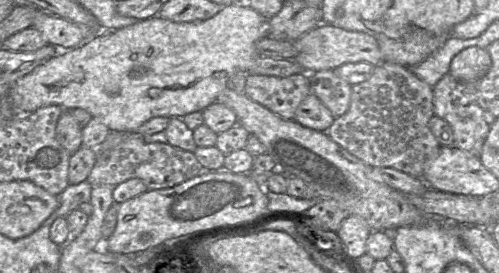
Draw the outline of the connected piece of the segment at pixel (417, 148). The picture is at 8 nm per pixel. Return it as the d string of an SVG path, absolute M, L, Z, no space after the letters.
M382 62L374 67L372 75L366 81L352 86L349 109L342 116L335 118L329 129L323 133L371 167L394 168L423 179L426 161L441 147L429 128L429 120L433 116L433 87L420 80L406 66Z

